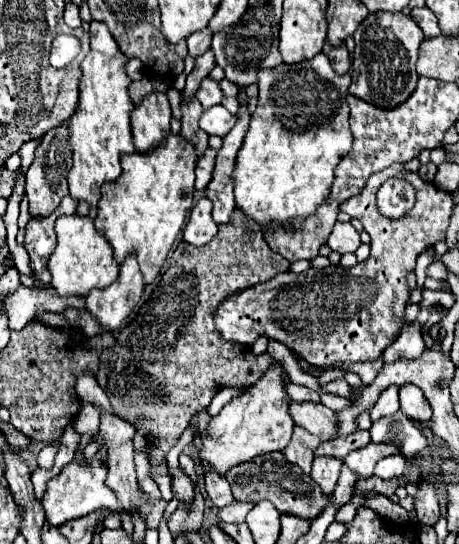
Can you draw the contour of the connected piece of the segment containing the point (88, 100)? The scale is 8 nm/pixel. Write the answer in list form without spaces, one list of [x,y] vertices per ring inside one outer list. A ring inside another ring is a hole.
[[[91,20],[91,52],[81,62],[81,96],[75,114],[69,120],[69,136],[73,146],[73,166],[67,174],[69,192],[75,200],[85,200],[89,206],[97,206],[101,198],[101,186],[115,182],[121,176],[121,154],[135,152],[129,114],[135,108],[127,88],[129,76],[125,74],[127,56],[121,54],[115,38],[107,30],[107,24]]]

